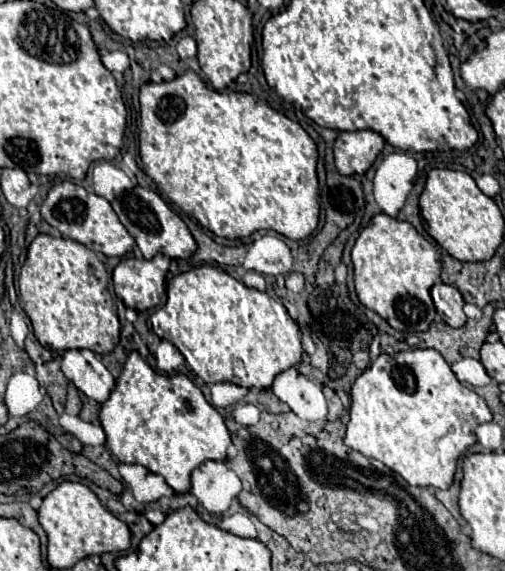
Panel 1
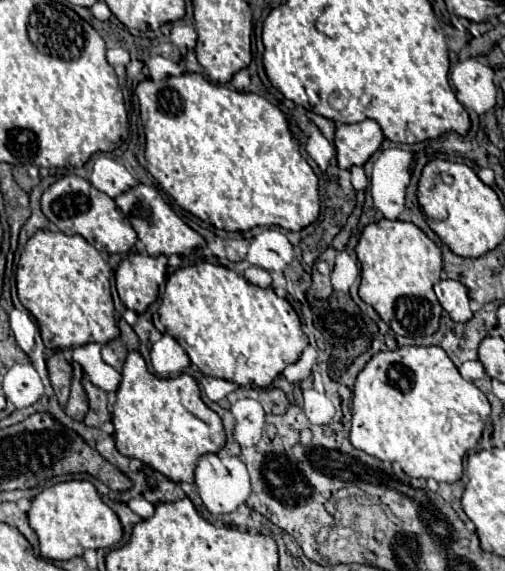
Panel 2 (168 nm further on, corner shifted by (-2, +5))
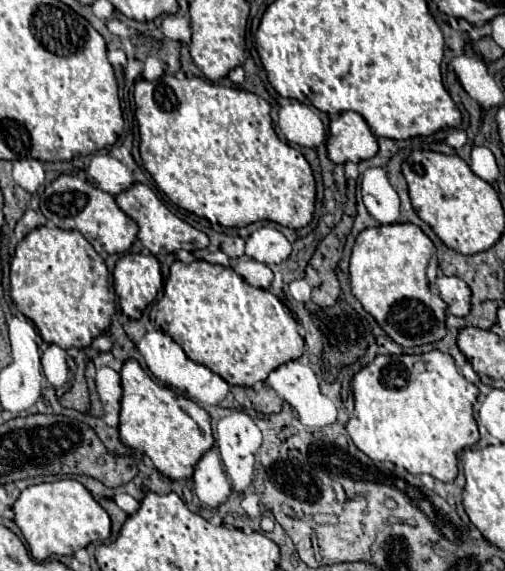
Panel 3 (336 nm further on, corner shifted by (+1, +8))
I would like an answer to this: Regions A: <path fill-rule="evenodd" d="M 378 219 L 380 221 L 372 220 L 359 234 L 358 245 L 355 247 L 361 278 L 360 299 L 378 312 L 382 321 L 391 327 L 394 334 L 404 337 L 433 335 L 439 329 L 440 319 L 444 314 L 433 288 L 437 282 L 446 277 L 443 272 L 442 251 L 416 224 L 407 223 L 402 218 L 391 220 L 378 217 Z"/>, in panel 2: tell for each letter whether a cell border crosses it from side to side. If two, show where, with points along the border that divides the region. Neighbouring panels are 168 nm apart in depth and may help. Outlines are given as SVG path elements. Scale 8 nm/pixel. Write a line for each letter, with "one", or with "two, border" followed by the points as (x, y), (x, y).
A: one

